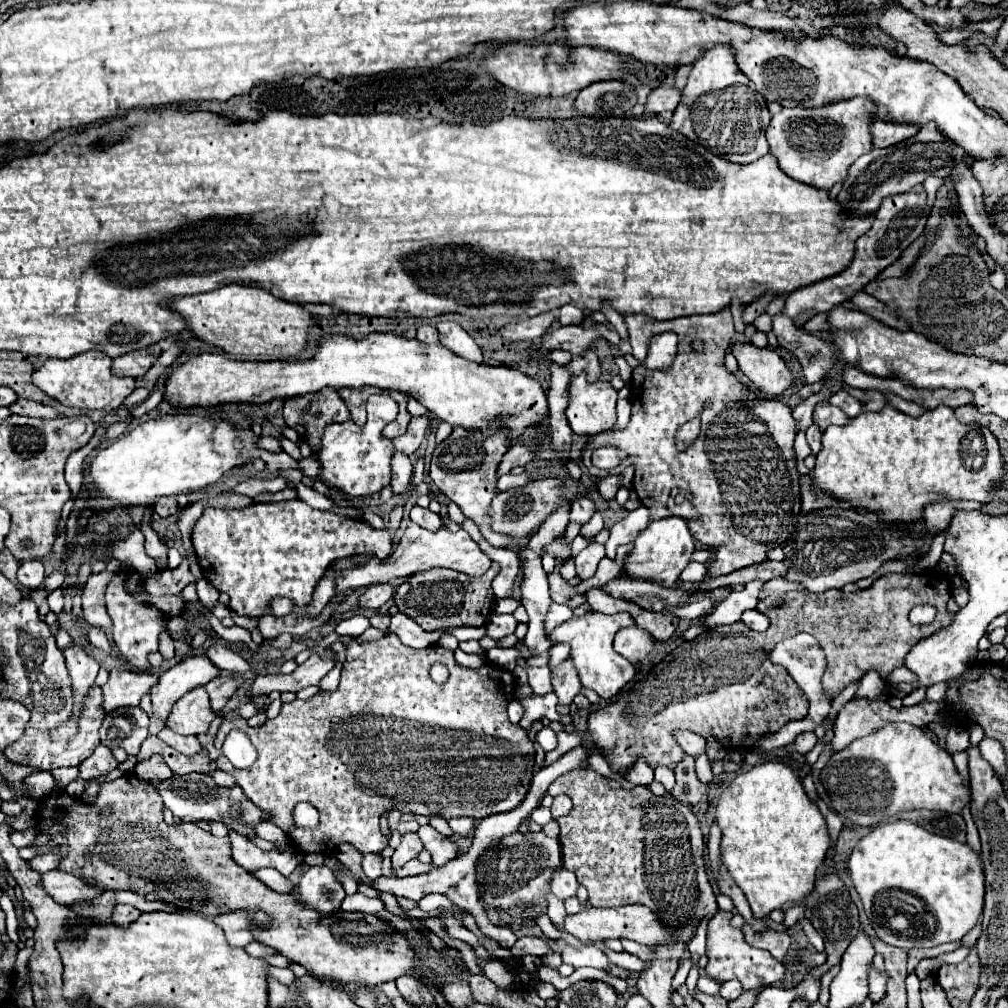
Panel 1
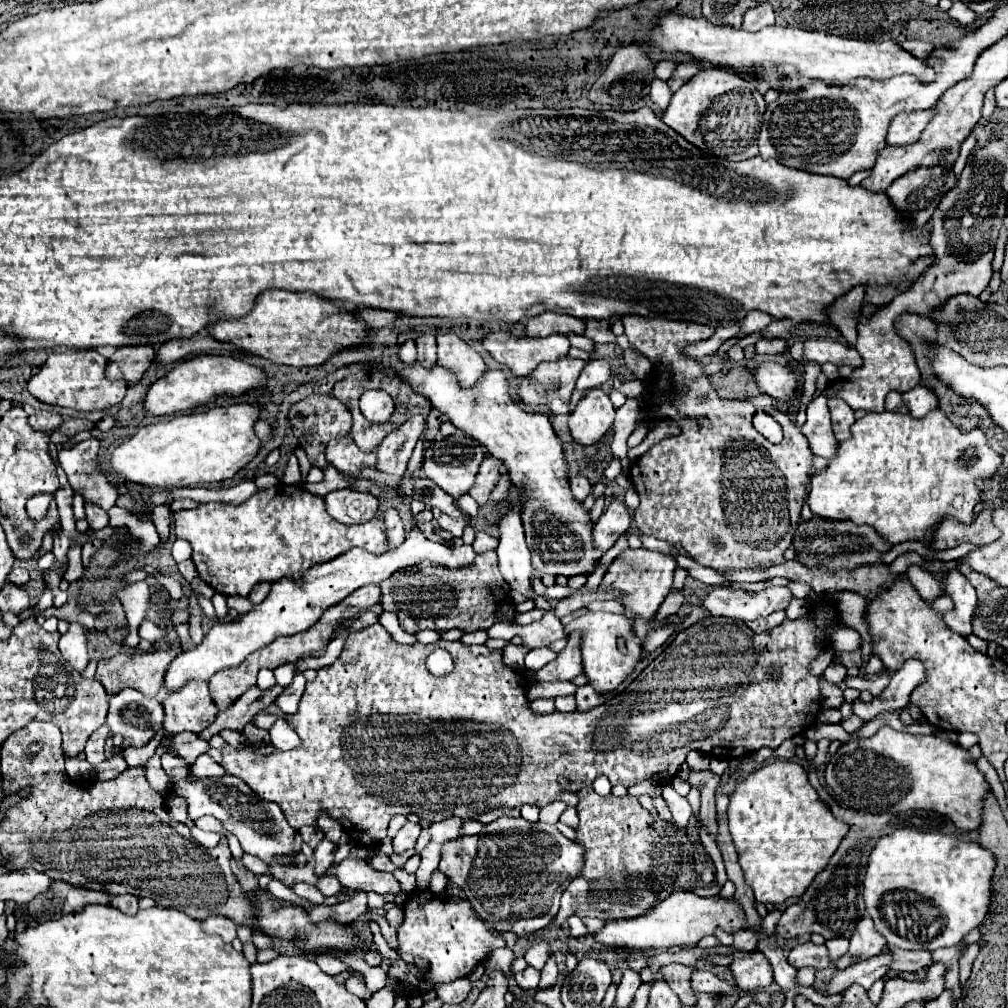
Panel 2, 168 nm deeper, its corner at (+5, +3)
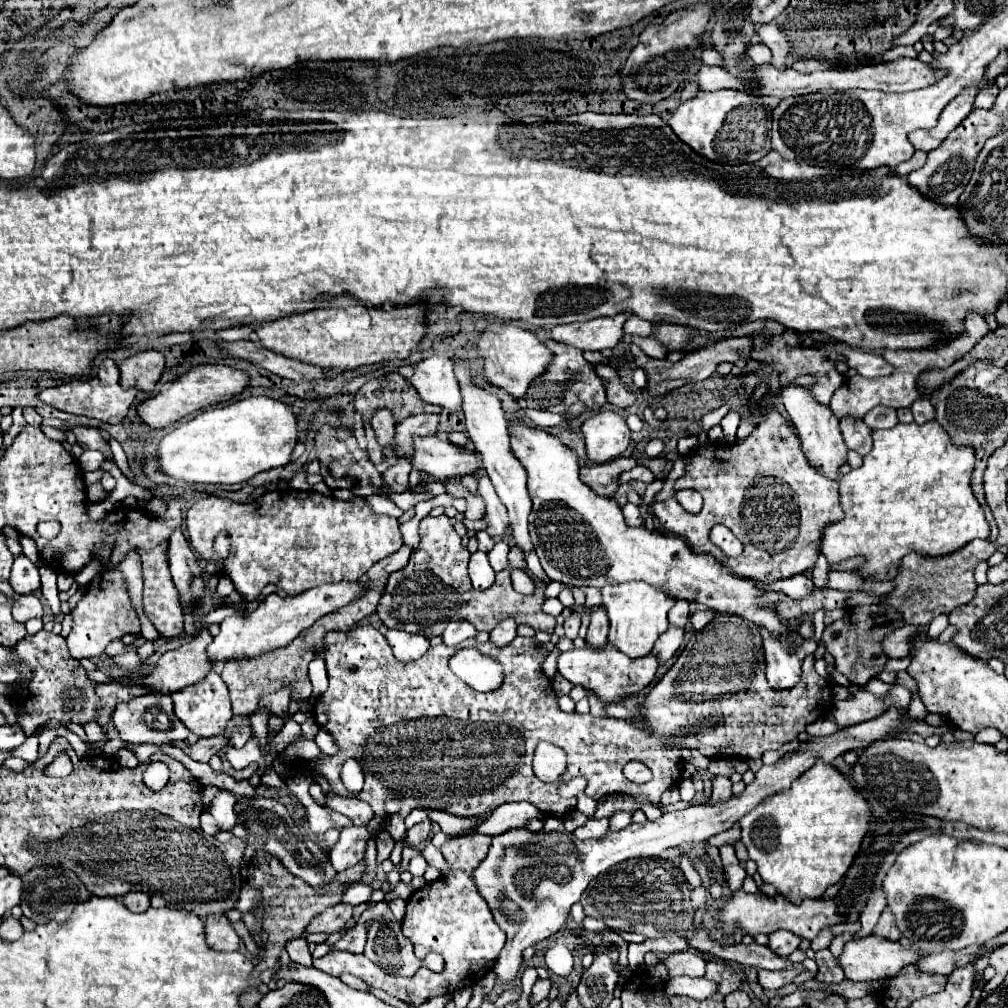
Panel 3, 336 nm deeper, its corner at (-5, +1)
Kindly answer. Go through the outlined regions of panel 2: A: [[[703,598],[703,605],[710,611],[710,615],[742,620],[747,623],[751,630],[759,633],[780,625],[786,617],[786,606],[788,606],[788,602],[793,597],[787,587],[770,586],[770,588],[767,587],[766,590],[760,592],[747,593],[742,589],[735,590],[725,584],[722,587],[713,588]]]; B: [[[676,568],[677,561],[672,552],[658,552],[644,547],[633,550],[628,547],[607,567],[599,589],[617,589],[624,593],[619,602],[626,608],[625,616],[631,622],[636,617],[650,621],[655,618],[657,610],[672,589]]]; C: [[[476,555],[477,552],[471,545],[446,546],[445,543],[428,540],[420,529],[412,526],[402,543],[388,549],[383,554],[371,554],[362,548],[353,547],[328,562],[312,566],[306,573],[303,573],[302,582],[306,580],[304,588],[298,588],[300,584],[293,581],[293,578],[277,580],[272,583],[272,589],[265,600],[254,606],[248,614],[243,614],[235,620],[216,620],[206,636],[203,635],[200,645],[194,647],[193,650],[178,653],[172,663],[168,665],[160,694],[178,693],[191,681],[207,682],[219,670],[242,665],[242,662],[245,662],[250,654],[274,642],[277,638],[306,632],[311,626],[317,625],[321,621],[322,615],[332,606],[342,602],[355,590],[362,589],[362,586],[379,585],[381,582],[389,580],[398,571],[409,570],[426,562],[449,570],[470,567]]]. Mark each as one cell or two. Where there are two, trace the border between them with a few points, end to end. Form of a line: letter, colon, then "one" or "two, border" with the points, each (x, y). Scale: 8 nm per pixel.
A: two, border (784, 610), (777, 609), (747, 623)
B: one
C: one

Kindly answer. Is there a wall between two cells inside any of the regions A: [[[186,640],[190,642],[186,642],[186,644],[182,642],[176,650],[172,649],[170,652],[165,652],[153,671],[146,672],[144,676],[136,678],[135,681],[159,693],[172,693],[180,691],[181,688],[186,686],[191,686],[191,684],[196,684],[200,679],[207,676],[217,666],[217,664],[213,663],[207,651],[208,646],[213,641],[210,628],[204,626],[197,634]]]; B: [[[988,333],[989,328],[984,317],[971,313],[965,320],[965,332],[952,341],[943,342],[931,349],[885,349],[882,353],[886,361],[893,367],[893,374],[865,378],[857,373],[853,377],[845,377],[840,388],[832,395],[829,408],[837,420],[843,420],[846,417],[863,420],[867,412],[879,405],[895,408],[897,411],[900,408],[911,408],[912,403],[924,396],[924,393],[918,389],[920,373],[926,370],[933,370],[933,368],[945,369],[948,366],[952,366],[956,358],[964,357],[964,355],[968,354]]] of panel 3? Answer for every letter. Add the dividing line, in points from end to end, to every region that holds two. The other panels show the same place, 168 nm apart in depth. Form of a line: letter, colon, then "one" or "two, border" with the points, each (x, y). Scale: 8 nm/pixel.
A: one
B: one

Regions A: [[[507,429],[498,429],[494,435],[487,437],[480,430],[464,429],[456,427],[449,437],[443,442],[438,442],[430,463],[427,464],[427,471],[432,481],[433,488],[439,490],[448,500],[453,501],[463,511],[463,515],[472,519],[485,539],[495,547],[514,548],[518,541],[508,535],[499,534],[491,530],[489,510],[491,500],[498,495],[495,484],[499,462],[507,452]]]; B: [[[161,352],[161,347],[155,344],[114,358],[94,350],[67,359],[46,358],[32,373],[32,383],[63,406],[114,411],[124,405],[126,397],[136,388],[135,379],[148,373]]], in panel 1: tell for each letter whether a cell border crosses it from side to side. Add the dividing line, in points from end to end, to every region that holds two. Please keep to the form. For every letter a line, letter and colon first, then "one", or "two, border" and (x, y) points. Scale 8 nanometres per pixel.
A: one
B: two, border (112, 358), (111, 371), (114, 374), (119, 377), (129, 376), (134, 379)

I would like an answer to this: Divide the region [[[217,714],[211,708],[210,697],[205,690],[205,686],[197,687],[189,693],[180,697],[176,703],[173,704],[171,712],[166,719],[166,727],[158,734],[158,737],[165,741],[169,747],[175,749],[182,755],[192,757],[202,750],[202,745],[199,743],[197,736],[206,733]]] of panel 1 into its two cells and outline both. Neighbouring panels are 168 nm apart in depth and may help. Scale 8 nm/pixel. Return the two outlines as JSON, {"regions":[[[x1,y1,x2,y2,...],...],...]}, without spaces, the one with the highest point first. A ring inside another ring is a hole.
{"regions":[[[205,686,197,687,180,697,173,704,166,719,166,727,173,732,187,736,206,733,217,714,211,708,210,697]],[[169,727,163,728,163,730,158,734,158,737,165,741,169,747,175,749,175,751,179,753,183,753,182,755,186,755,188,757,192,757,197,753,200,753,202,750,202,745,199,743,199,739,195,735,179,735,173,730,169,729]]]}

